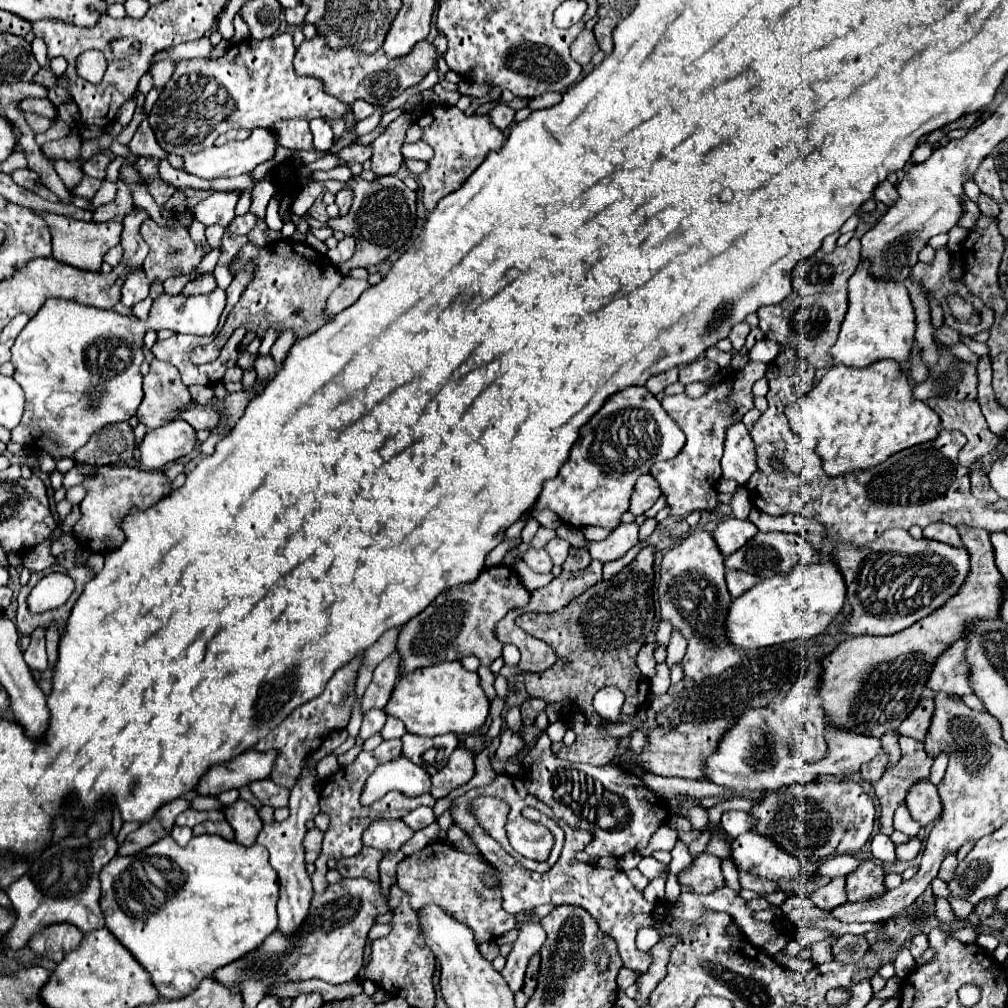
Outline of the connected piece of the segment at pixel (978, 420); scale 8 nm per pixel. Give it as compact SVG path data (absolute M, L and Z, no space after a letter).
M930 398L926 404L940 416L942 426L946 430L960 430L968 438L968 442L960 450L960 464L970 466L980 456L992 452L1000 442L1000 438L990 432L976 400L958 402L958 400Z

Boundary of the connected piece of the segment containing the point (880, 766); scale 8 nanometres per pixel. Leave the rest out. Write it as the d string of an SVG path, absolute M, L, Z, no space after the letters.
M880 750L880 752L876 754L876 758L870 760L868 764L864 764L864 768L860 770L860 772L862 772L862 778L864 778L866 782L878 780L878 778L884 774L886 764L888 764L888 754L886 754L886 750Z

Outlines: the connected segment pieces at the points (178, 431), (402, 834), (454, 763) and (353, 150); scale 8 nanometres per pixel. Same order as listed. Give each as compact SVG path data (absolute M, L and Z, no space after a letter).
M176 418L144 436L140 444L142 452L140 462L144 464L146 470L162 470L168 462L174 462L190 454L194 446L196 446L194 428L182 418Z
M376 820L364 832L364 846L398 852L408 838L412 838L412 830L402 820Z
M464 746L456 748L448 760L448 764L432 776L432 786L430 792L436 800L446 798L452 790L464 786L472 776L474 776L474 754L466 750Z
M346 146L340 154L338 154L346 164L354 164L354 162L360 162L364 164L366 160L370 160L372 156L372 146Z

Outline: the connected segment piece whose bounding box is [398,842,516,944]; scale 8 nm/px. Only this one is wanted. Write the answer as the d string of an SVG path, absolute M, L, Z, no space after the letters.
M434 842L424 850L406 856L398 864L398 886L410 896L414 912L420 912L424 904L436 904L458 922L464 922L468 928L472 928L476 944L484 944L512 930L516 918L502 910L500 888L496 890L486 888L480 882L480 874L492 874L496 880L500 880L496 868L484 862L482 858L460 852L448 846L446 842Z

